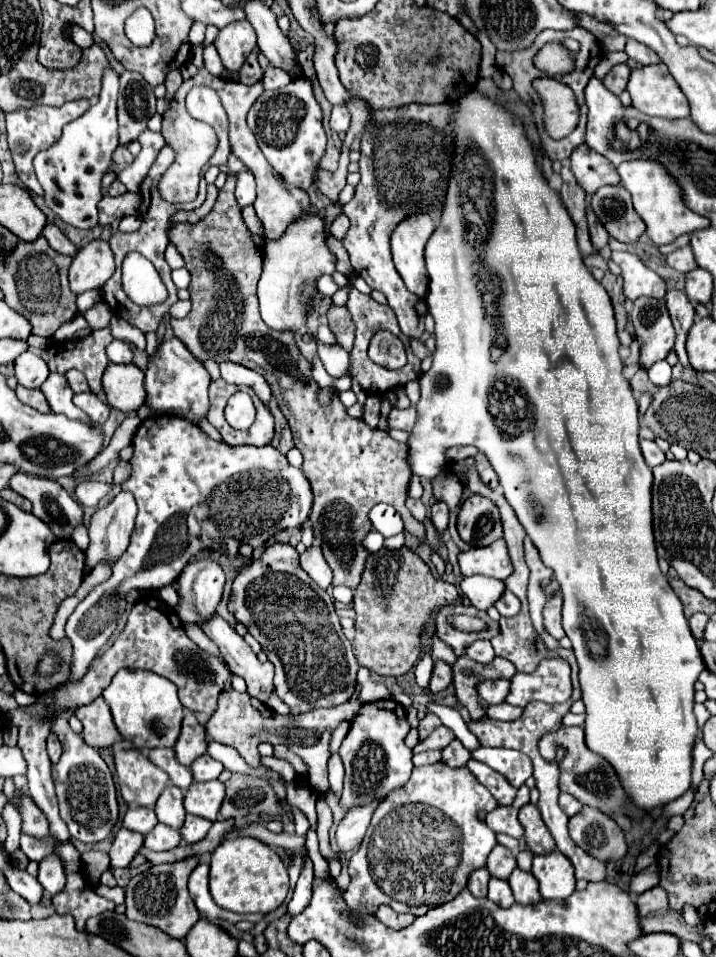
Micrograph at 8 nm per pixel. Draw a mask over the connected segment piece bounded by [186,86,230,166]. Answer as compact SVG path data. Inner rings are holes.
M208 86L192 88L186 96L186 108L192 118L202 120L206 124L212 124L212 128L218 136L218 146L216 146L214 156L210 158L210 164L222 166L228 160L228 154L230 154L228 118L226 118L226 112L220 104L216 90L212 90Z

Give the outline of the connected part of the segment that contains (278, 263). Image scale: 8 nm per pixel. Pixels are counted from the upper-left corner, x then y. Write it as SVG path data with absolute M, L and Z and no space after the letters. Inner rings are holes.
M308 210L296 222L292 222L286 232L270 242L264 242L262 248L264 266L258 282L258 300L262 320L278 330L292 330L294 334L306 334L308 312L314 308L318 296L318 278L336 271L336 256L330 252L324 234L324 220L318 212Z

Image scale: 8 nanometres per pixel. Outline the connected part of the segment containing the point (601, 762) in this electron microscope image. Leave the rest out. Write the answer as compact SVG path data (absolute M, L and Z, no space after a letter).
M562 726L556 732L544 734L544 738L540 738L538 746L540 746L542 758L548 760L548 762L556 762L556 748L558 746L564 746L568 750L566 758L562 762L558 762L560 790L562 792L568 792L580 804L598 808L606 814L626 814L626 806L632 804L632 800L626 796L626 790L620 788L620 778L618 778L616 770L612 770L610 762L600 758L596 752L588 750L588 746L584 742L584 728L566 728L566 726Z

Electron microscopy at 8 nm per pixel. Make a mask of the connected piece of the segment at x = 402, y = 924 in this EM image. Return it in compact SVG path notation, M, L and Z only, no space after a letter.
M380 906L380 910L376 910L376 918L384 922L388 928L400 930L400 928L406 928L414 920L414 914L396 914L390 906Z

